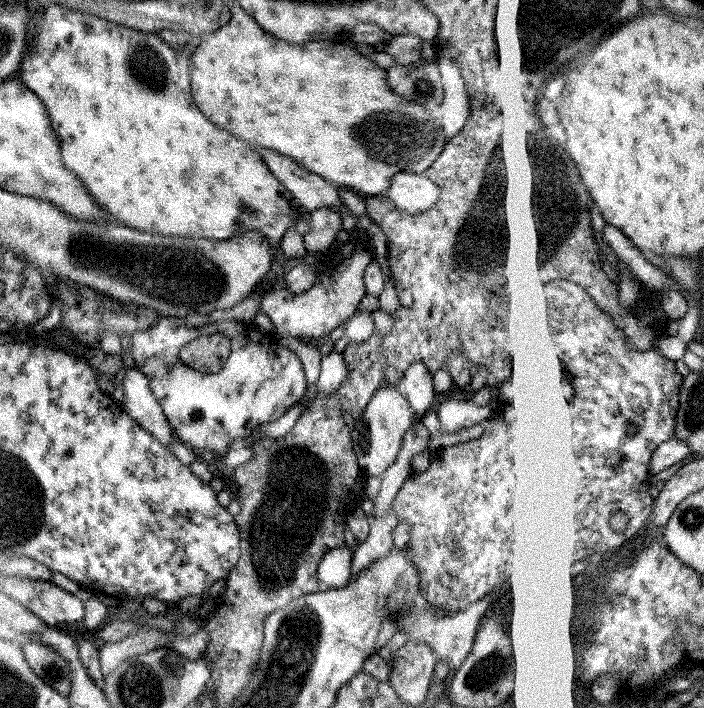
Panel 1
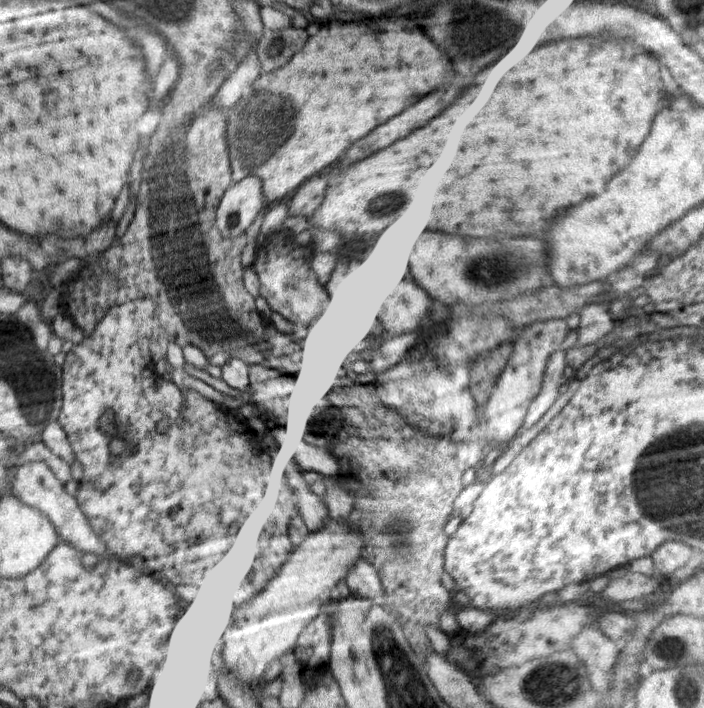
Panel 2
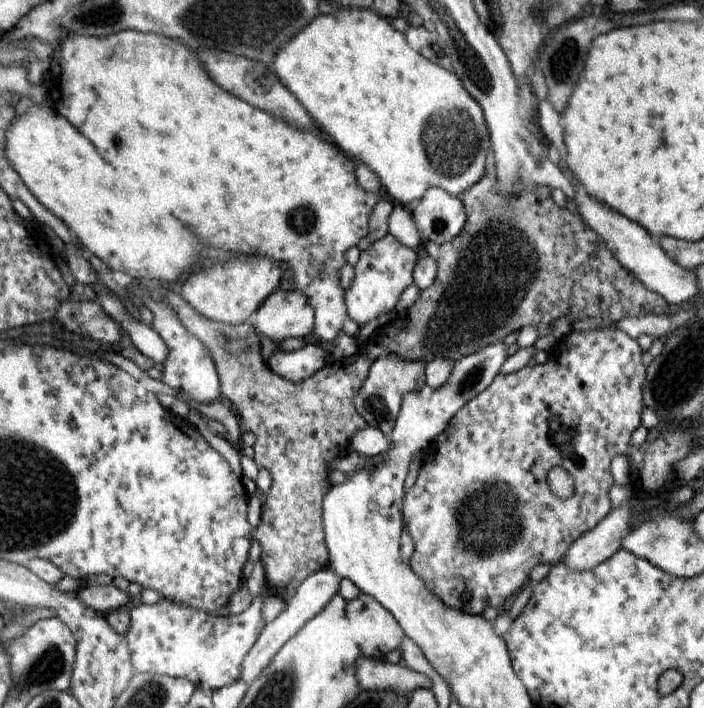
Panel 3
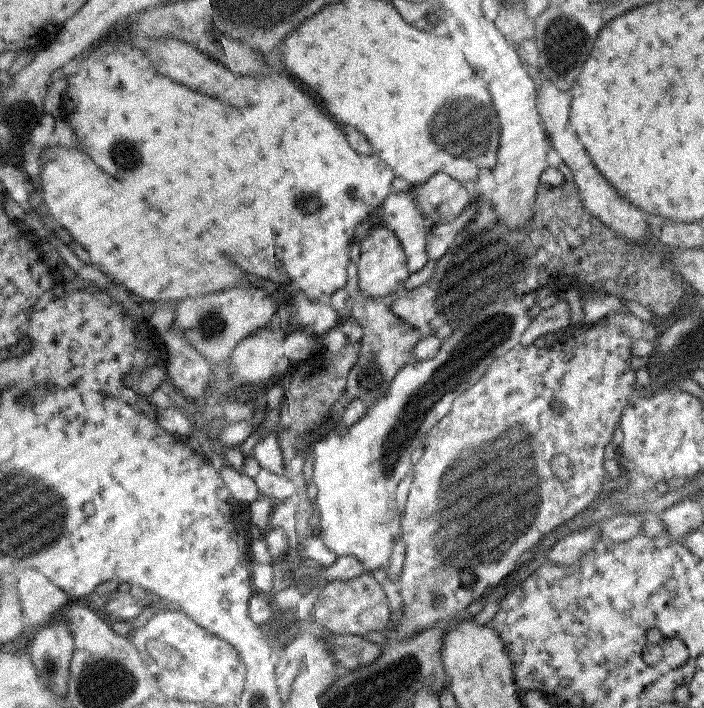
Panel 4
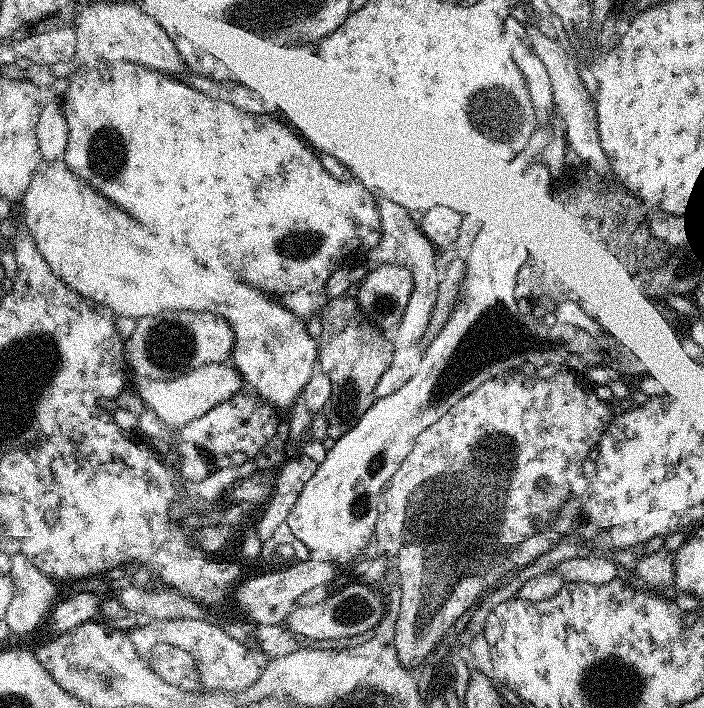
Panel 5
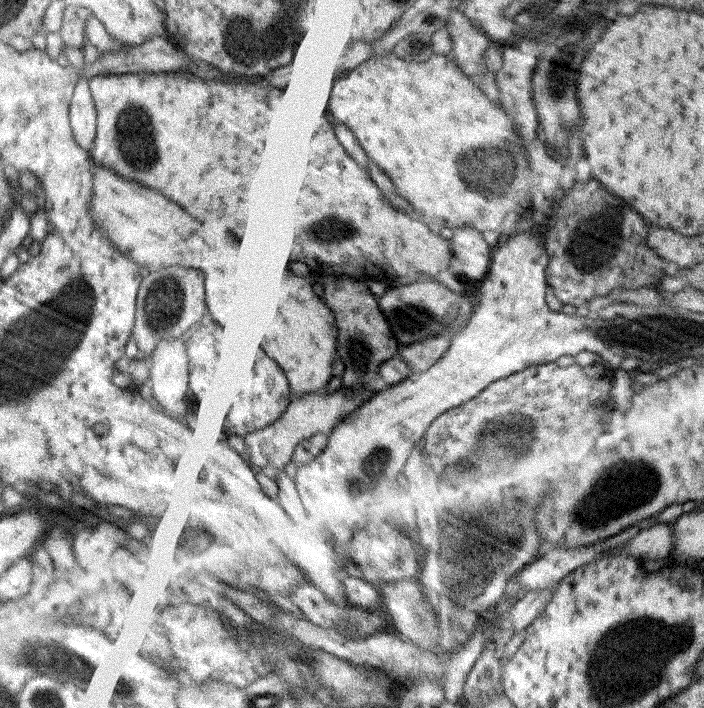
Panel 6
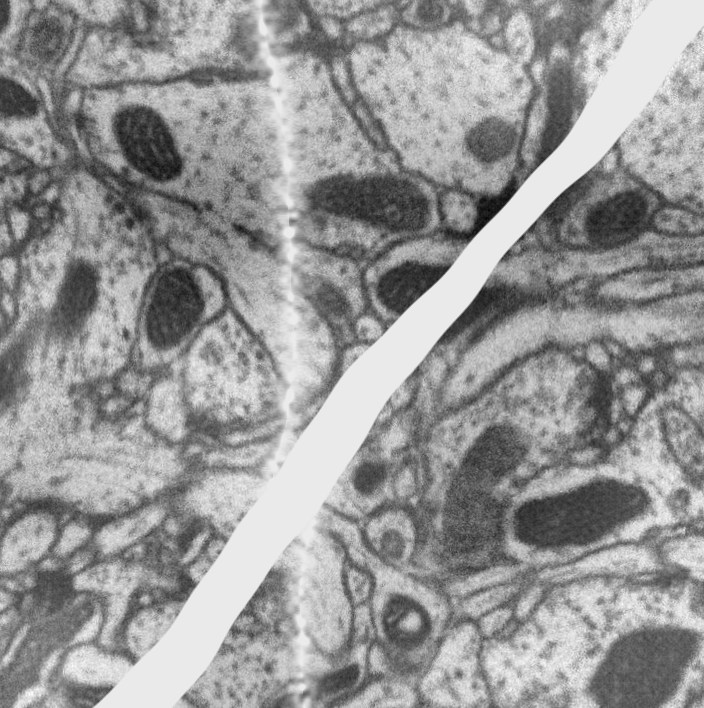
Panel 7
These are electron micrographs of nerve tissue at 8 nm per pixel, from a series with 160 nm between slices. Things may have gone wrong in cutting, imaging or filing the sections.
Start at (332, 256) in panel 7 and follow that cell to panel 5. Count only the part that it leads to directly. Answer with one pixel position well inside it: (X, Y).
(358, 362)

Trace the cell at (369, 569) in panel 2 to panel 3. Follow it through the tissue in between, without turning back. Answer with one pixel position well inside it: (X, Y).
(315, 592)

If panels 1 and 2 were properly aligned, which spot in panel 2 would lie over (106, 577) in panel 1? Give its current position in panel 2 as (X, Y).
(592, 561)

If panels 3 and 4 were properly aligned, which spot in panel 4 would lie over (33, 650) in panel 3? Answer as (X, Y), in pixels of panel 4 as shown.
(36, 667)

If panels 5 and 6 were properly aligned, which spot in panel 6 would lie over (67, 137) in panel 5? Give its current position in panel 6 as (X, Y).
(91, 120)

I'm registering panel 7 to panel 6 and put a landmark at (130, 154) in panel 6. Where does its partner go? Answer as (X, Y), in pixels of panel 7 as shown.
(128, 153)

